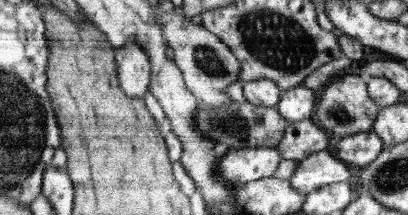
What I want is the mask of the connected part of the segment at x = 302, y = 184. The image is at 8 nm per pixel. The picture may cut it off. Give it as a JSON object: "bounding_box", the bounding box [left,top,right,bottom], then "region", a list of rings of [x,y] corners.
{"bounding_box":[290,150,349,195],"region":[[[320,150],[318,153],[313,153],[310,157],[300,160],[295,173],[290,178],[295,190],[299,190],[301,194],[305,195],[315,189],[321,189],[327,184],[333,185],[348,179],[349,168],[347,168],[347,164],[341,159],[335,158],[335,155],[329,150]]]}

